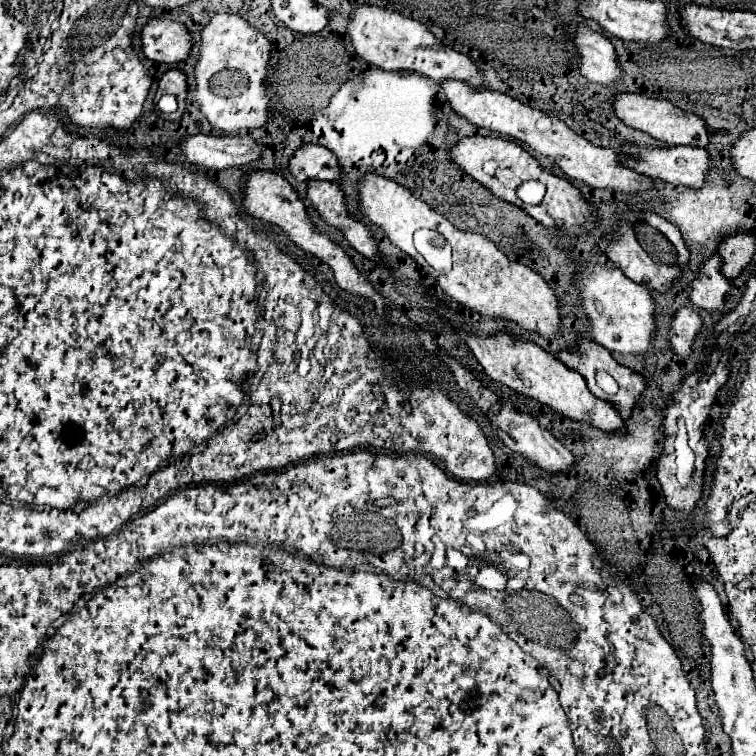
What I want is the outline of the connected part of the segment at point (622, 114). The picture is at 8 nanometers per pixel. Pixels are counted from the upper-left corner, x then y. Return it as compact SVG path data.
M619 94L617 100L613 102L615 106L615 114L629 126L661 140L667 142L669 146L701 146L707 148L709 146L709 130L707 124L691 114L691 112L683 112L681 108L677 108L675 104L671 104L669 100L657 100L657 98L645 98L641 94Z

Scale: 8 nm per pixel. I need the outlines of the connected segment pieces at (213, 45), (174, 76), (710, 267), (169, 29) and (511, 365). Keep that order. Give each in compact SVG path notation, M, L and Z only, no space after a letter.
M215 14L201 30L201 52L195 64L195 102L217 132L233 134L267 124L269 96L263 86L271 44L241 16Z
M171 68L171 70L167 70L167 72L161 76L157 94L165 94L165 92L175 94L175 98L177 98L177 102L179 102L179 108L177 108L177 112L173 112L173 114L161 114L161 112L159 112L159 116L165 118L165 120L173 120L173 122L177 122L177 120L183 116L183 112L187 110L187 108L185 108L187 82L185 82L185 74L183 74L181 70Z
M713 256L701 266L701 276L693 282L689 294L691 302L707 312L721 312L725 308L725 294L733 288L731 280L721 272L723 260Z
M149 18L141 30L141 48L155 62L181 62L191 48L191 36L183 24L167 18Z
M469 332L459 336L467 342L467 346L471 348L471 352L475 354L477 362L481 364L481 368L493 378L499 380L501 384L513 388L519 394L525 394L529 398L535 398L537 402L545 404L547 408L551 408L553 412L561 414L563 418L571 418L575 422L583 422L589 424L593 428L601 428L603 432L625 432L625 420L619 416L619 412L615 410L615 406L607 400L601 400L597 396L593 396L587 388L585 378L567 368L559 358L555 358L553 354L541 350L537 344L533 342L521 342L521 340L513 340L511 336L499 332L495 336L473 336Z

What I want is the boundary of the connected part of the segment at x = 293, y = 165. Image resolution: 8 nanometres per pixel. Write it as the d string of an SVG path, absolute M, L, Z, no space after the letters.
M303 144L297 148L289 160L289 172L297 182L305 182L309 178L333 182L341 178L337 156L333 156L329 148L317 144Z

